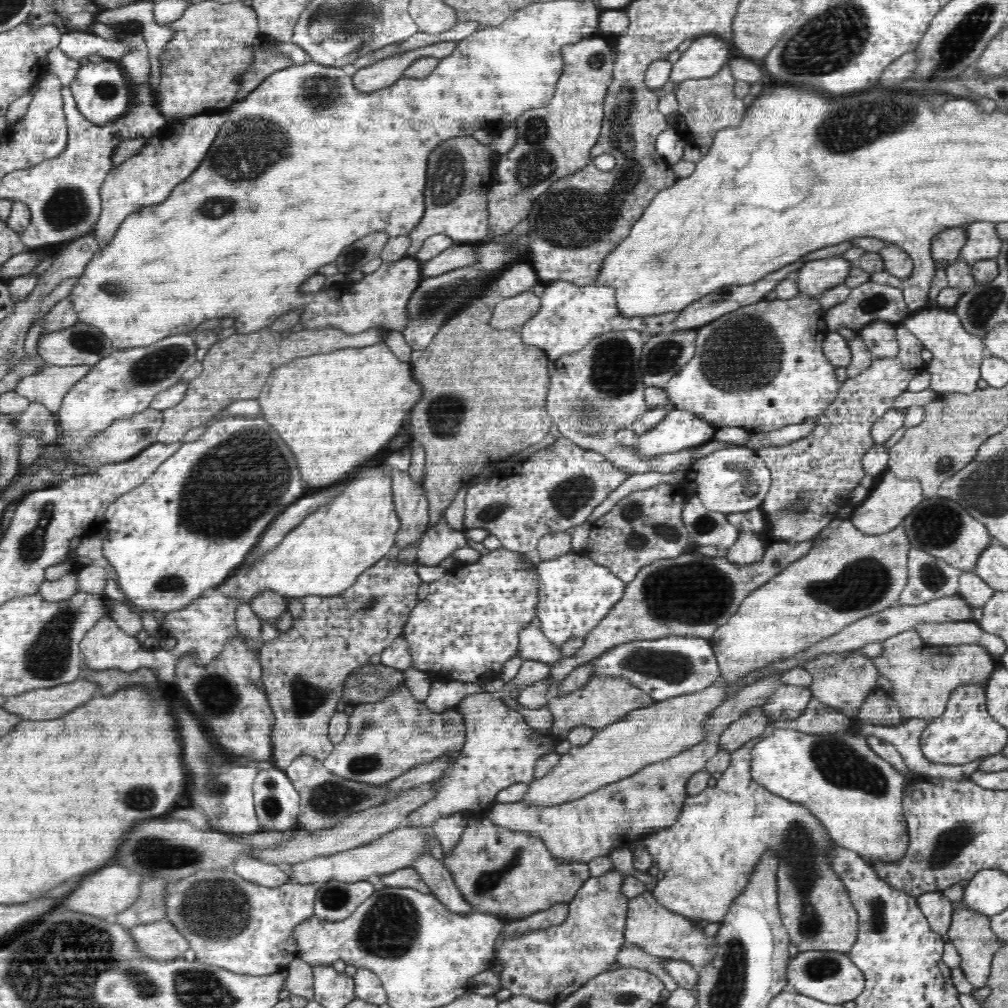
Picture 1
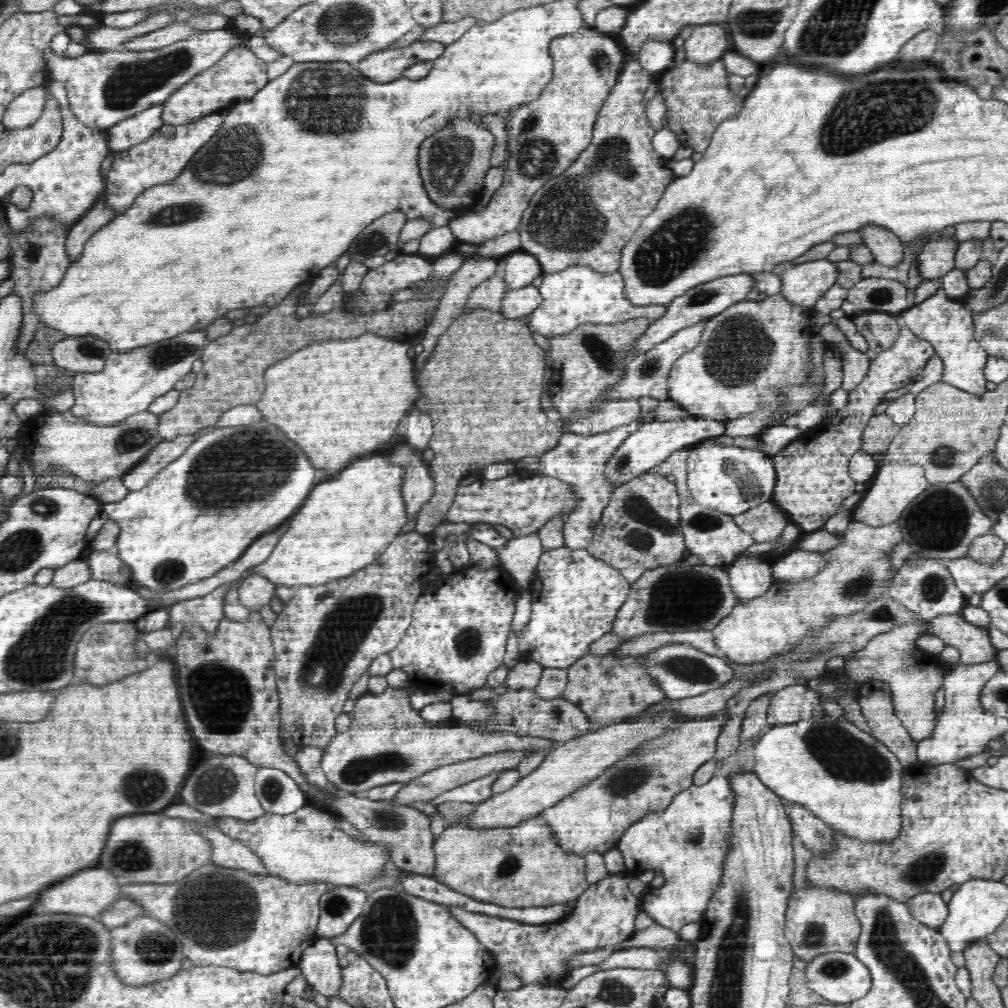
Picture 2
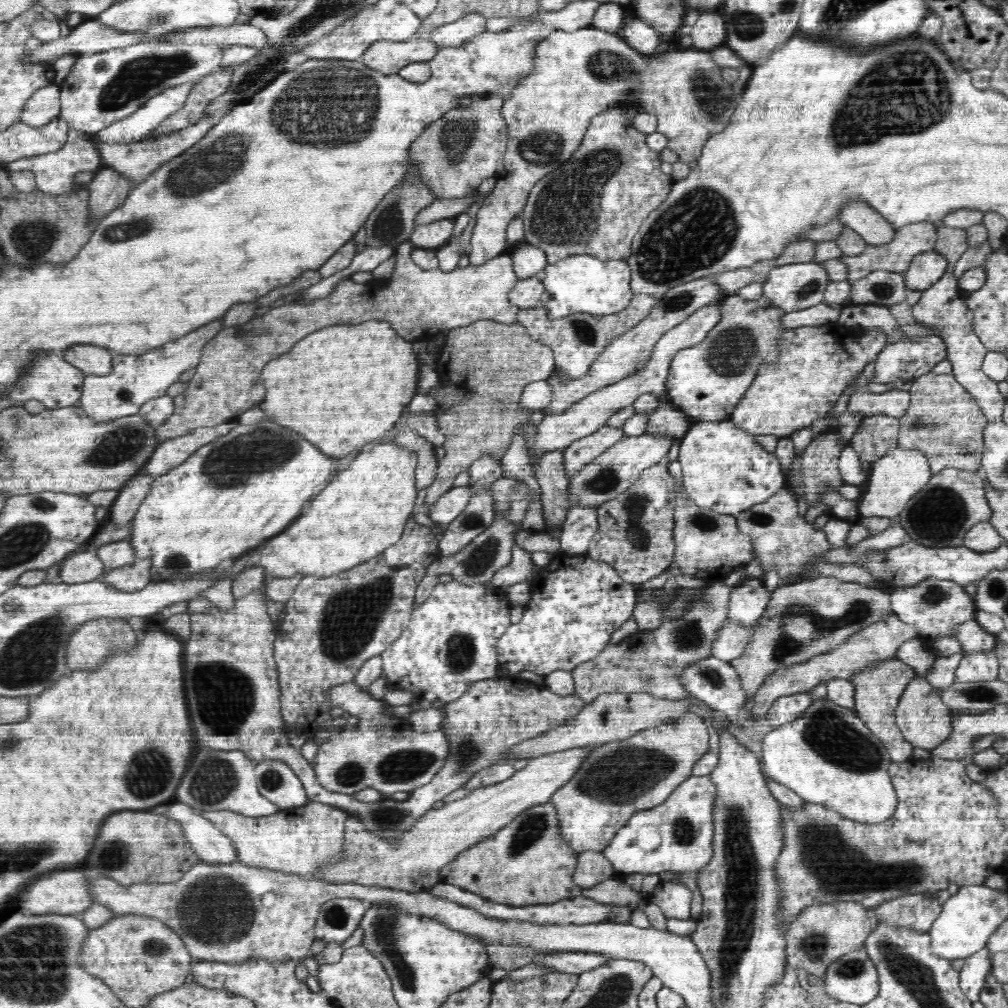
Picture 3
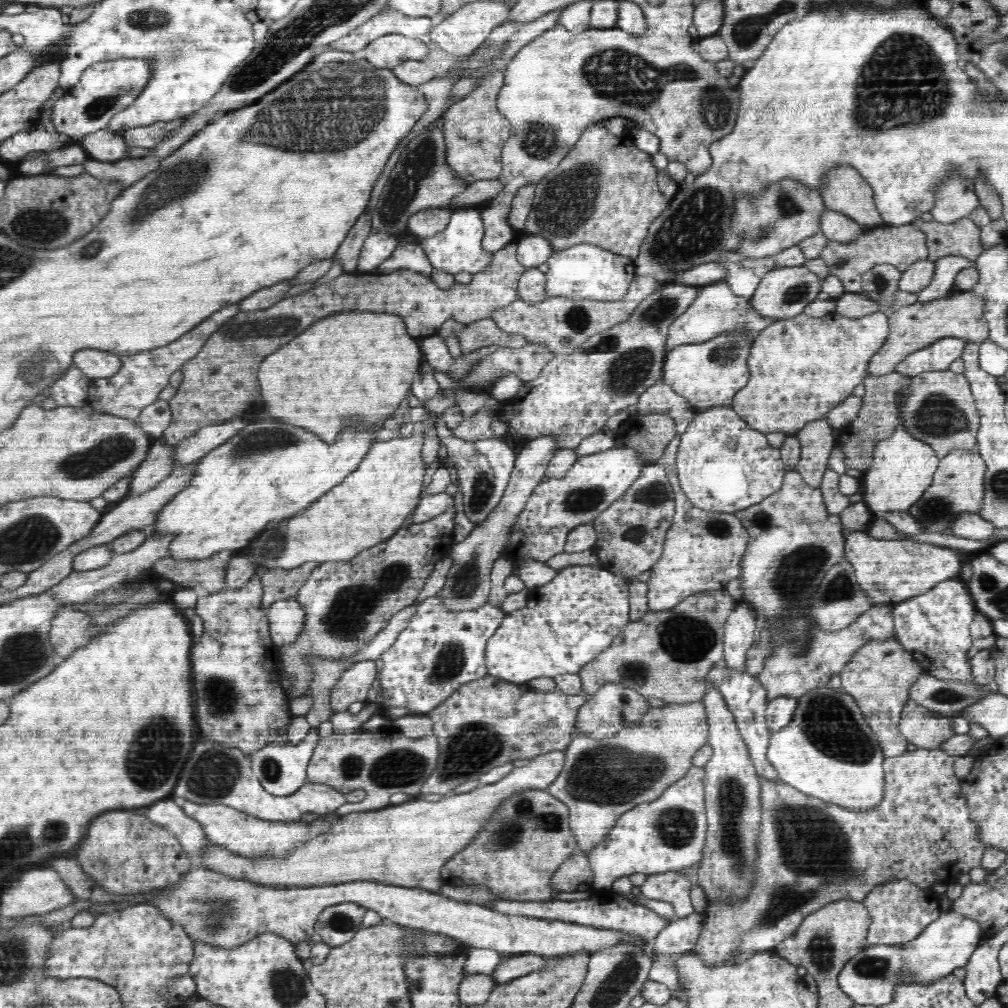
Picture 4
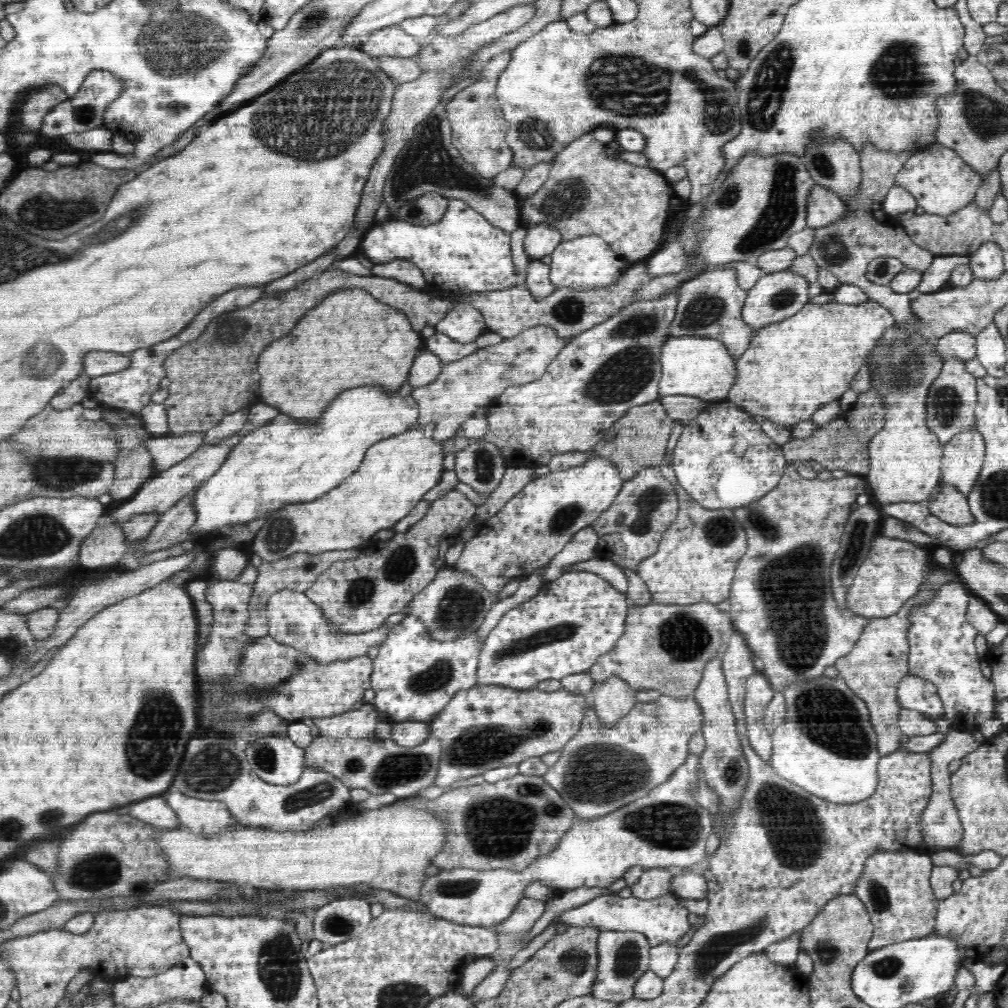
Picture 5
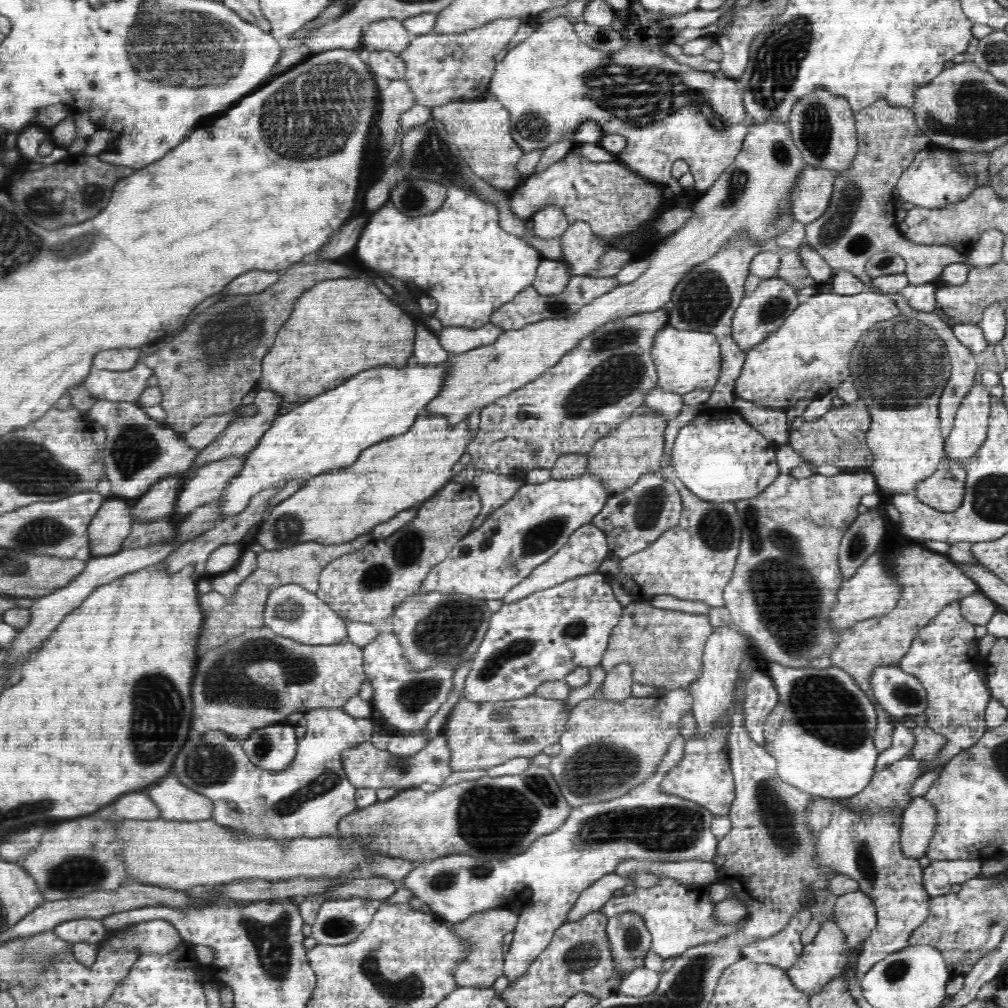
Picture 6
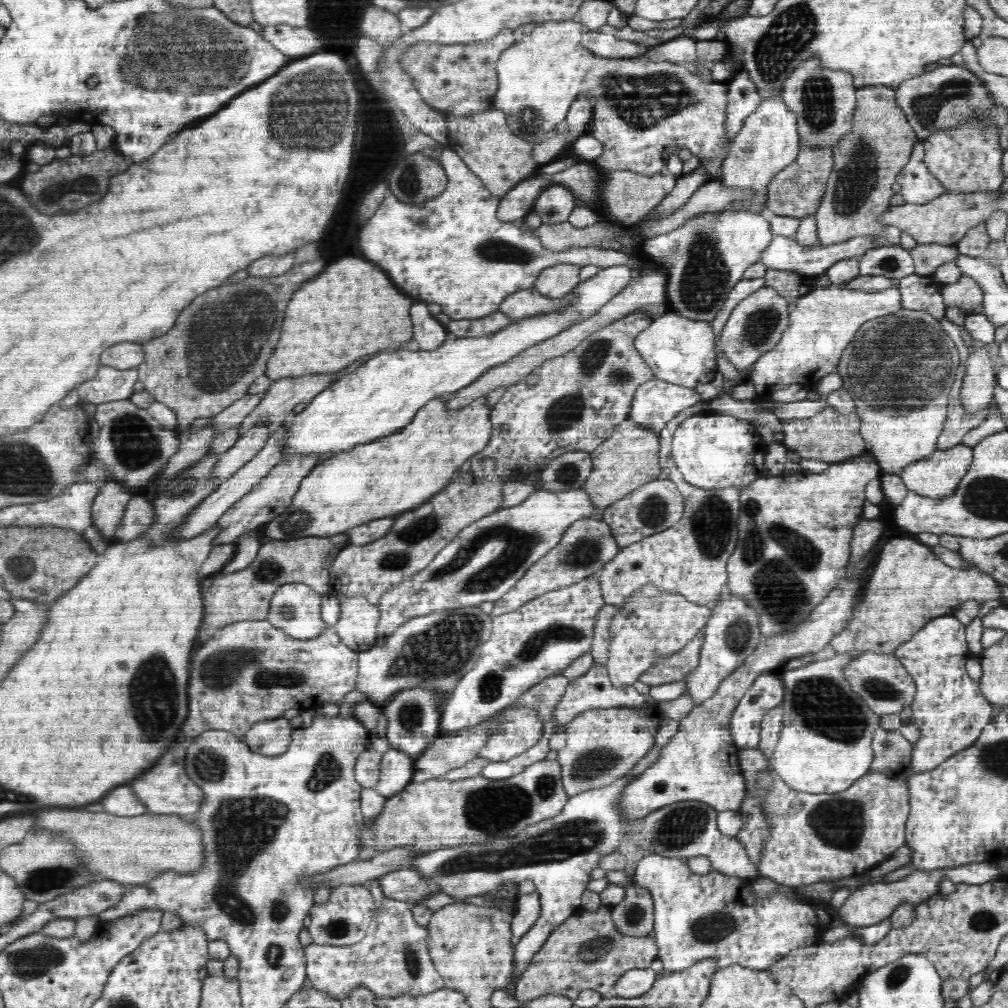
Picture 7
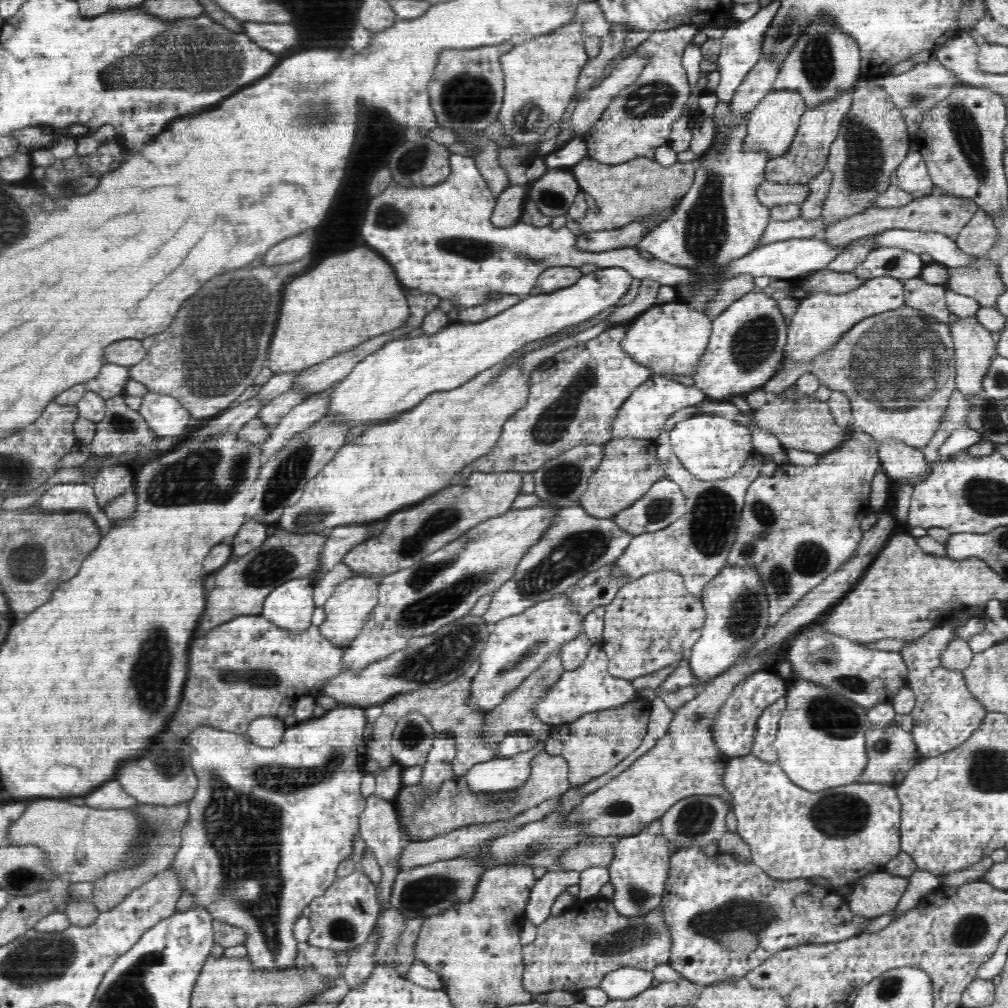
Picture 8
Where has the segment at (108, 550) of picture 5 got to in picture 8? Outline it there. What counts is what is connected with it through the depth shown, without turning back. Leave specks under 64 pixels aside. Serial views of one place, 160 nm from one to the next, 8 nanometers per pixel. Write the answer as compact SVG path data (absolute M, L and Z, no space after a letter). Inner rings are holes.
M121 463L102 468L92 481L96 500L101 508L108 505L110 500L122 496L128 486L132 486L132 470Z

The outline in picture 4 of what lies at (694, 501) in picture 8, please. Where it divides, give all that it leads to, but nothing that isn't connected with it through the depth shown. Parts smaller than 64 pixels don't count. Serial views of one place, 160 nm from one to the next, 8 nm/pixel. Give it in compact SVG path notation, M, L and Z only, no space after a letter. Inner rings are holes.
M676 434L676 436L670 440L670 444L666 446L664 454L658 460L655 460L655 463L666 471L669 483L673 488L675 494L675 516L666 534L662 556L660 556L660 560L652 566L651 577L647 581L649 588L647 592L647 605L652 612L660 612L674 608L685 598L688 598L688 596L695 595L699 592L723 591L726 589L726 585L730 580L739 578L740 572L742 572L742 556L744 556L749 543L748 531L744 528L740 520L736 518L735 514L701 510L694 506L685 495L679 483L676 470L676 456L680 446L680 439L681 435Z

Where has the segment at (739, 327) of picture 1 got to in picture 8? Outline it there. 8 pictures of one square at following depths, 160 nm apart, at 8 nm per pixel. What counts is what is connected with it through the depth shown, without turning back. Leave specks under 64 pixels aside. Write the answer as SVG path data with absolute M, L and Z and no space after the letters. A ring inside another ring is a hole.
M677 300L662 305L656 305L646 310L627 323L624 340L621 340L621 347L628 353L635 362L642 364L651 370L653 375L662 377L690 376L697 370L698 360L704 354L712 334L713 318L705 312L696 312L690 309L689 304Z

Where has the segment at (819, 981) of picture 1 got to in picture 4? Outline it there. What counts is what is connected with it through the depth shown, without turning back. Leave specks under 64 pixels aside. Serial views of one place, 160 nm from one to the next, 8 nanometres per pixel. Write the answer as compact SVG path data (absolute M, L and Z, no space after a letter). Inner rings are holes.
M949 909L931 922L914 940L904 944L871 945L853 956L840 970L837 981L840 990L854 1003L882 1006L895 997L902 979L928 986L932 982L962 968L982 941L982 927L974 919Z

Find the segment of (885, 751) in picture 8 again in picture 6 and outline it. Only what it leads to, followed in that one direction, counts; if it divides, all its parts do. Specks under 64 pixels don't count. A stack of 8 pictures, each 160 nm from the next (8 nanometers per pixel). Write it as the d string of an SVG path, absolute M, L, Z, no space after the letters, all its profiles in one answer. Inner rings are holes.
M920 544L897 545L888 556L888 566L900 583L898 604L882 616L857 622L854 626L842 631L838 646L829 654L833 666L847 672L875 705L878 724L873 742L879 754L892 746L895 719L874 699L874 691L870 685L874 668L898 665L911 647L920 628L928 624L947 604L959 601L964 596L979 590L976 581L972 580L970 575L964 574L946 554L936 553Z

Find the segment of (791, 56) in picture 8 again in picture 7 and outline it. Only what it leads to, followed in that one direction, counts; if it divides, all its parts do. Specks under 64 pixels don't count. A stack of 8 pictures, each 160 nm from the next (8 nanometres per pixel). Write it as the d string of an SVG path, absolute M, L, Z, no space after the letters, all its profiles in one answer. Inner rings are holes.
M813 55L806 57L800 64L789 74L788 80L781 85L782 99L786 101L788 107L794 111L797 116L797 125L799 133L799 141L806 148L829 148L834 149L837 141L840 140L851 127L851 114L856 104L856 89L853 83L851 71L842 69L832 69L822 65L820 57Z

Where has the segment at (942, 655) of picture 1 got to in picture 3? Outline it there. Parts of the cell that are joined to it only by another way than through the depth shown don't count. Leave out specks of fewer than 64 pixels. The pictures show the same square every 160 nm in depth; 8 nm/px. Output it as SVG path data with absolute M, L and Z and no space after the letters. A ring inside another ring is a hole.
M896 615L886 616L884 620L880 620L876 624L868 626L868 628L862 628L854 636L848 636L848 640L844 644L840 644L838 648L834 648L830 652L821 653L820 656L812 656L810 660L794 664L790 668L776 670L772 676L768 676L764 680L758 692L754 694L751 701L753 705L751 709L752 717L764 718L764 715L772 707L772 703L781 696L811 693L816 685L826 684L830 679L843 678L850 680L854 674L860 674L864 668L870 668L878 662L894 660L898 648L906 640L912 640L912 638L917 638L916 629L908 623L900 621ZM975 618L956 625L953 637L961 644L961 652L964 655L980 650L994 651L998 642L995 635L984 630ZM918 676L907 684L895 715L896 725L904 735L904 739L914 747L934 749L943 744L944 740L948 740L948 736L952 736L952 714L924 676Z

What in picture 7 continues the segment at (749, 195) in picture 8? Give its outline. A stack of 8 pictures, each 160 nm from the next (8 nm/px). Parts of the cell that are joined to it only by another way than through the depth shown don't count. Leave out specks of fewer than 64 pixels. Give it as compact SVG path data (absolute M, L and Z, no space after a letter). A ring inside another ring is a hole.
M720 209L716 211L709 211L704 213L698 213L697 216L690 217L689 220L686 220L684 224L678 225L676 229L670 230L668 233L658 233L656 237L650 237L649 240L646 240L642 246L640 246L640 253L647 257L650 261L665 264L666 268L669 268L668 272L668 286L667 289L667 308L672 311L682 314L684 317L691 318L692 320L702 320L710 321L713 323L716 320L716 316L720 313L720 310L723 310L725 307L726 300L730 295L730 292L736 286L737 282L744 279L745 271L756 262L761 260L762 251L766 250L768 246L771 246L773 242L773 234L771 230L771 225L768 221L768 213L762 211L762 209Z

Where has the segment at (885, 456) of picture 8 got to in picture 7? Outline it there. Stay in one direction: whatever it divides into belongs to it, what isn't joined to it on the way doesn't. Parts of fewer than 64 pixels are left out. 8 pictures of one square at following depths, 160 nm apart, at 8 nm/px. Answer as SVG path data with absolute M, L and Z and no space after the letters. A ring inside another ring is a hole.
M963 443L913 461L899 472L910 491L920 496L944 497L953 492L972 464L974 448Z

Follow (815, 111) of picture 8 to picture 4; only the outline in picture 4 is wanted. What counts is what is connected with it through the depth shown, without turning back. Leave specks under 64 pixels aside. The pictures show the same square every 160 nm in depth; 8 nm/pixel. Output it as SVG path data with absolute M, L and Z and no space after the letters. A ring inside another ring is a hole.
M824 208L824 214L820 216L820 226L828 240L840 244L852 243L864 232L861 225L848 215L829 208Z

